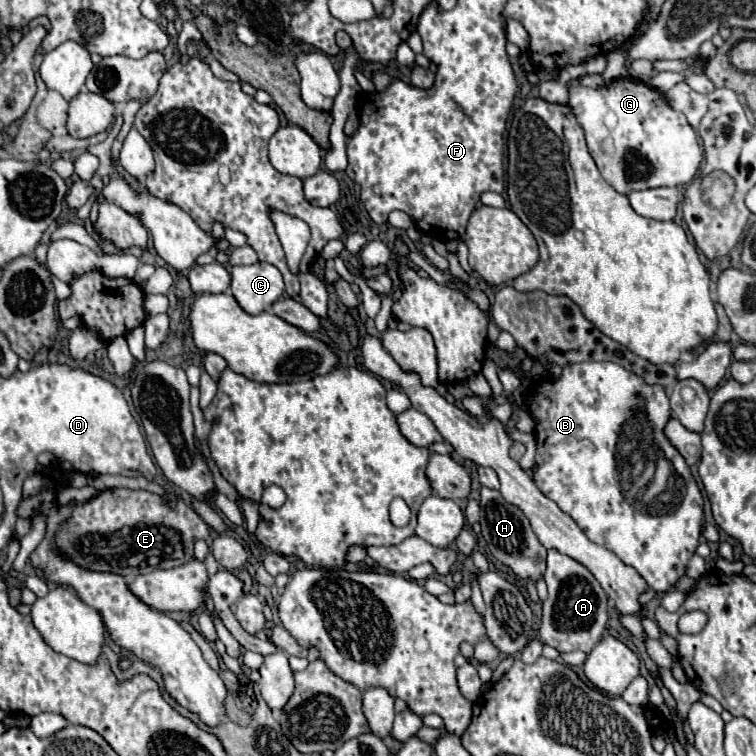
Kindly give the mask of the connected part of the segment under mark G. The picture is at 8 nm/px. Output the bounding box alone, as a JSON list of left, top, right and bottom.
[569,77,703,195]

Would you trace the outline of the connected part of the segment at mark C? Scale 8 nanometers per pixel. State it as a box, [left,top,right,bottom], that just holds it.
[231,263,283,315]

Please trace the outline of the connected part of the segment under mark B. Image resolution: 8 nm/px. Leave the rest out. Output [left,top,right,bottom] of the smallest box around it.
[529,363,703,591]

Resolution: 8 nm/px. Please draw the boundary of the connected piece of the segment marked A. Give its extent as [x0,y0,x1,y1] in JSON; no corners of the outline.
[539,549,609,653]

